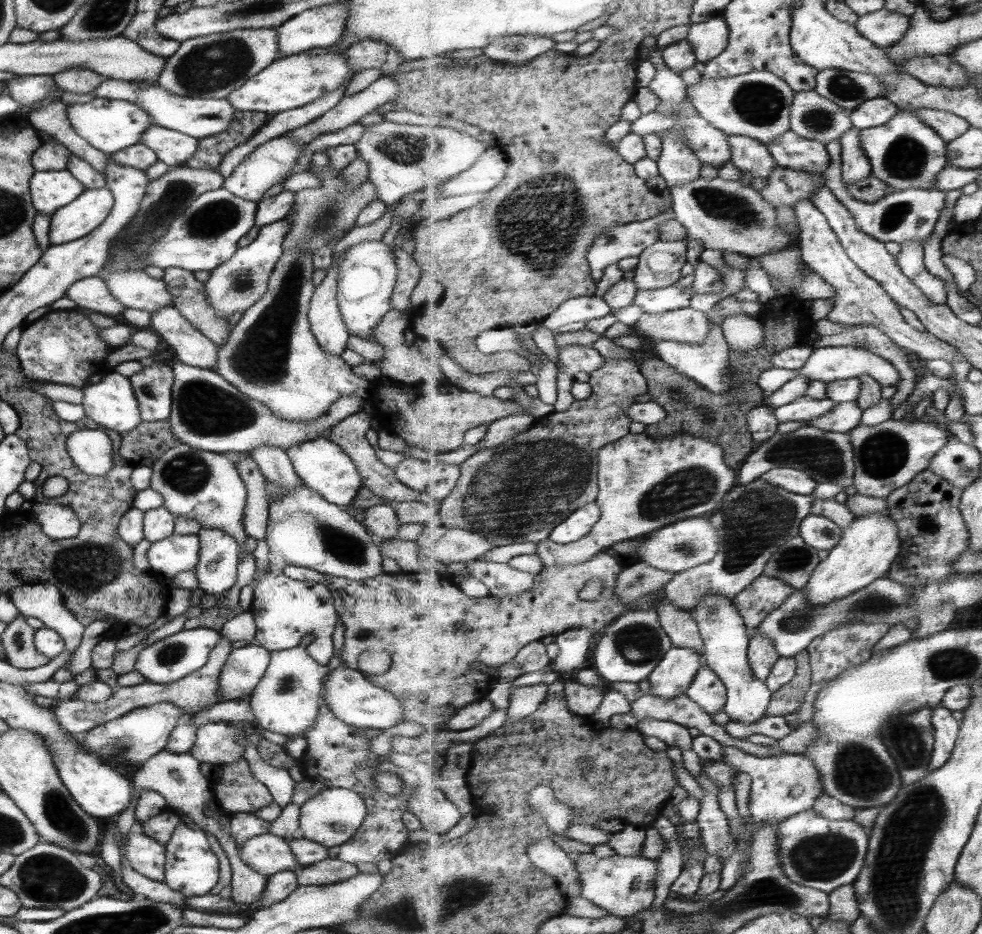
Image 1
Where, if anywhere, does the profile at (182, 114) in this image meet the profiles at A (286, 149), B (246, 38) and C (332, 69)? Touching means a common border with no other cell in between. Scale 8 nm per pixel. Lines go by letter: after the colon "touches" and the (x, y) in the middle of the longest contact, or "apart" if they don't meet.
A: apart
B: touches (187, 95)
C: touches (230, 104)

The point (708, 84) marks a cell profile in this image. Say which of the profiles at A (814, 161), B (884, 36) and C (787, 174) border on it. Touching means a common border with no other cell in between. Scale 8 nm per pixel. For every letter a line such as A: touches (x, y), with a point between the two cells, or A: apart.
A: touches (778, 137)
B: apart
C: apart

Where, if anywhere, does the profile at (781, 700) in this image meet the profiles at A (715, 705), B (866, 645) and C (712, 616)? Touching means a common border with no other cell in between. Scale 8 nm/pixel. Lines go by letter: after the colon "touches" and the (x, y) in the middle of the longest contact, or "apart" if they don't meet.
A: apart
B: touches (808, 688)
C: touches (769, 703)

